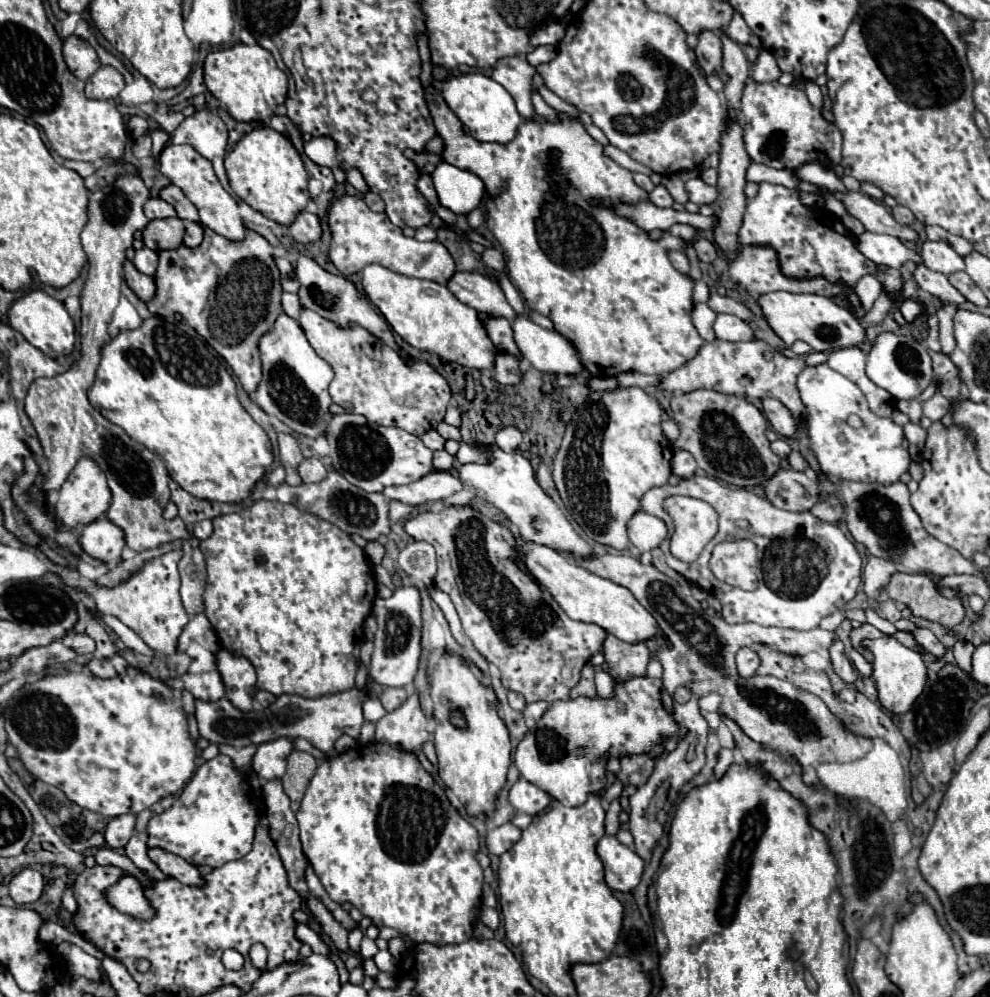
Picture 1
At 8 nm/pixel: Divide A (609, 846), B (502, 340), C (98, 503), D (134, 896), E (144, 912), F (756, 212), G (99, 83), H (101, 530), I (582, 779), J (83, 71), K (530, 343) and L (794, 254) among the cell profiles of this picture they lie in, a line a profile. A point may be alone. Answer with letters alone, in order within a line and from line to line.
A
B
C
D E
F L
G
H
I
J
K

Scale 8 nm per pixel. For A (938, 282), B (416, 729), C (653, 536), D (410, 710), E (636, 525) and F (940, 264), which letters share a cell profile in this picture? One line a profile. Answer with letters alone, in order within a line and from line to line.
A
B D
C E
F

